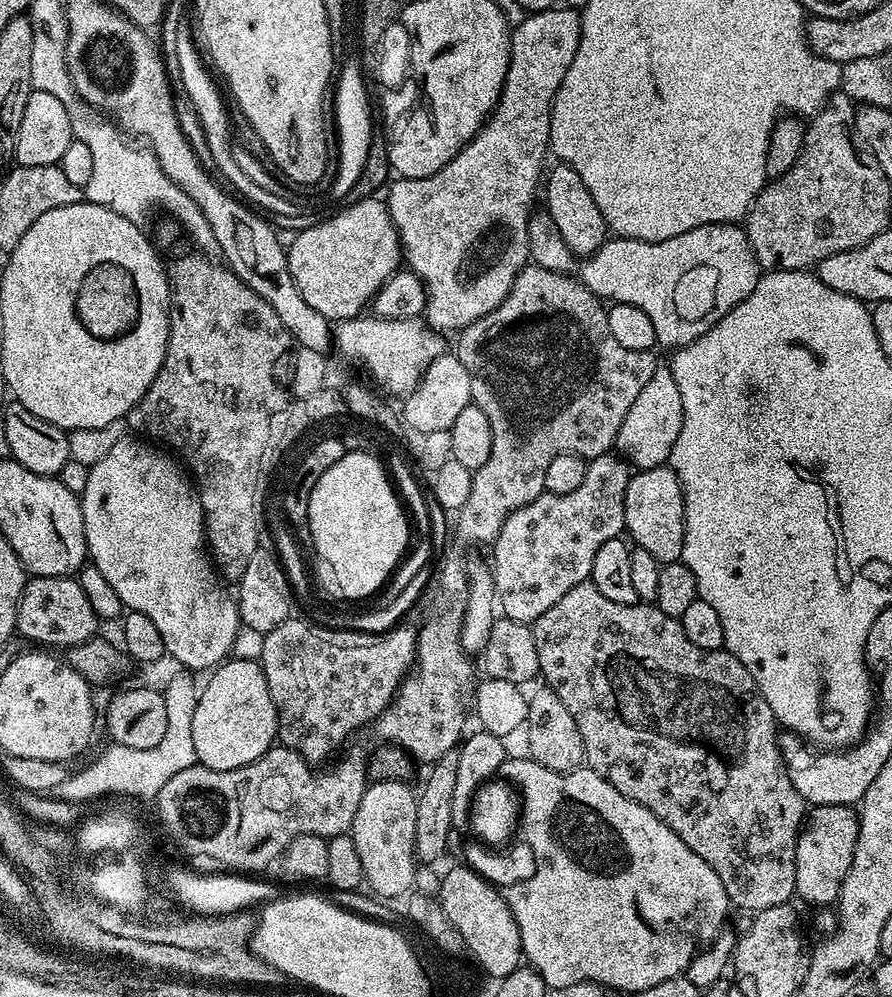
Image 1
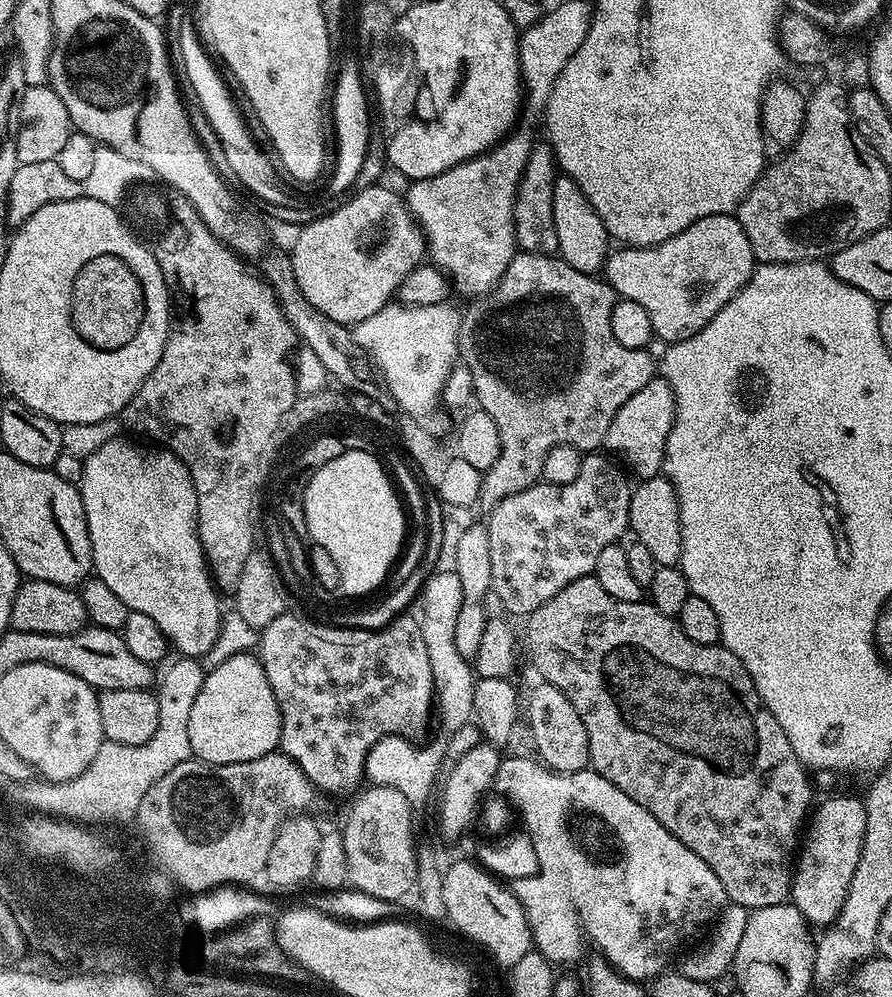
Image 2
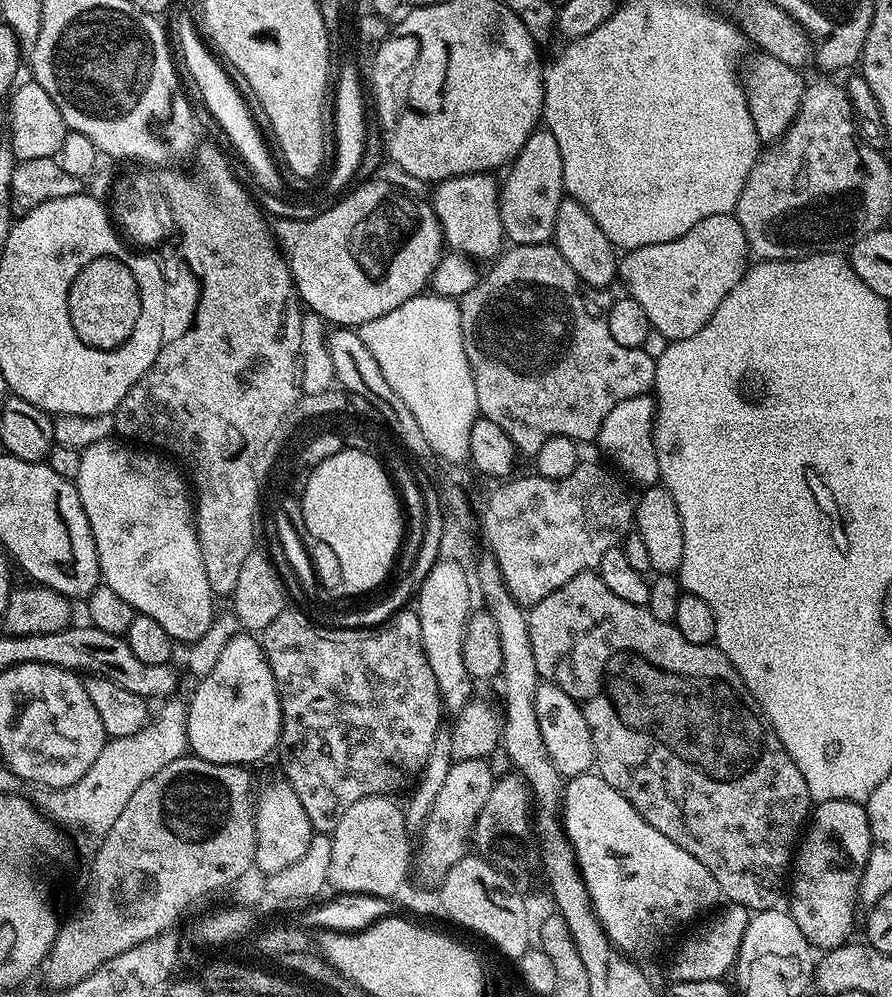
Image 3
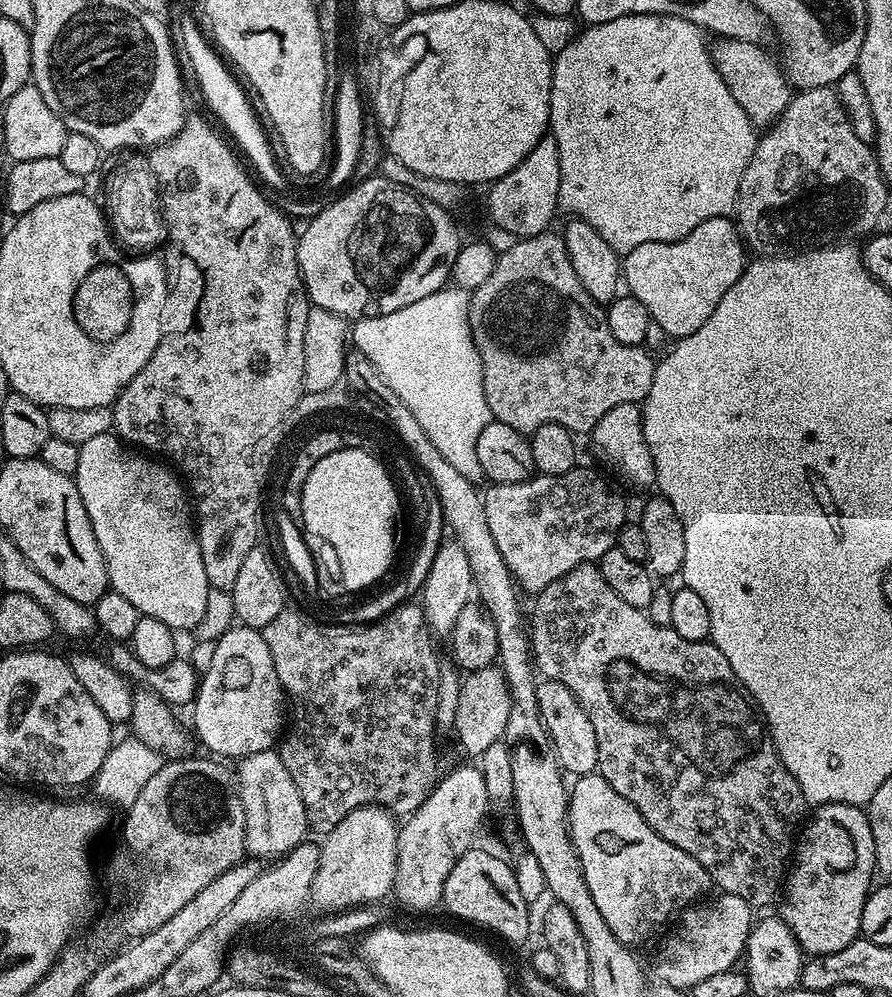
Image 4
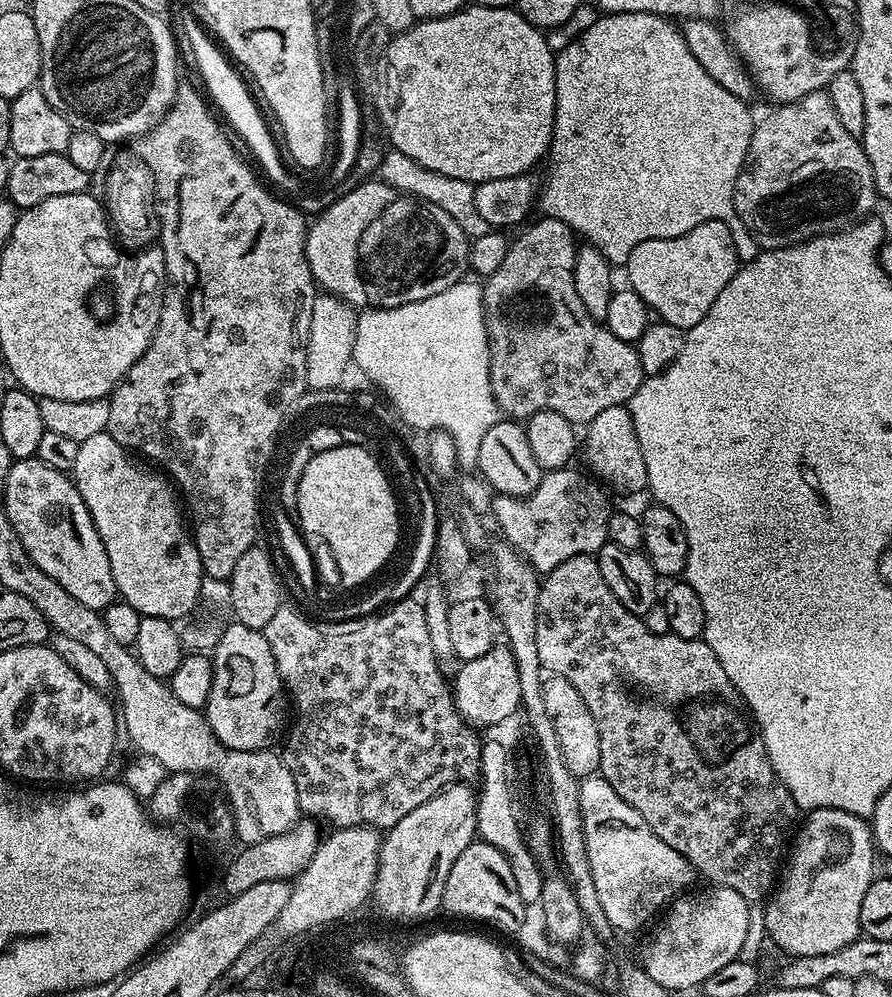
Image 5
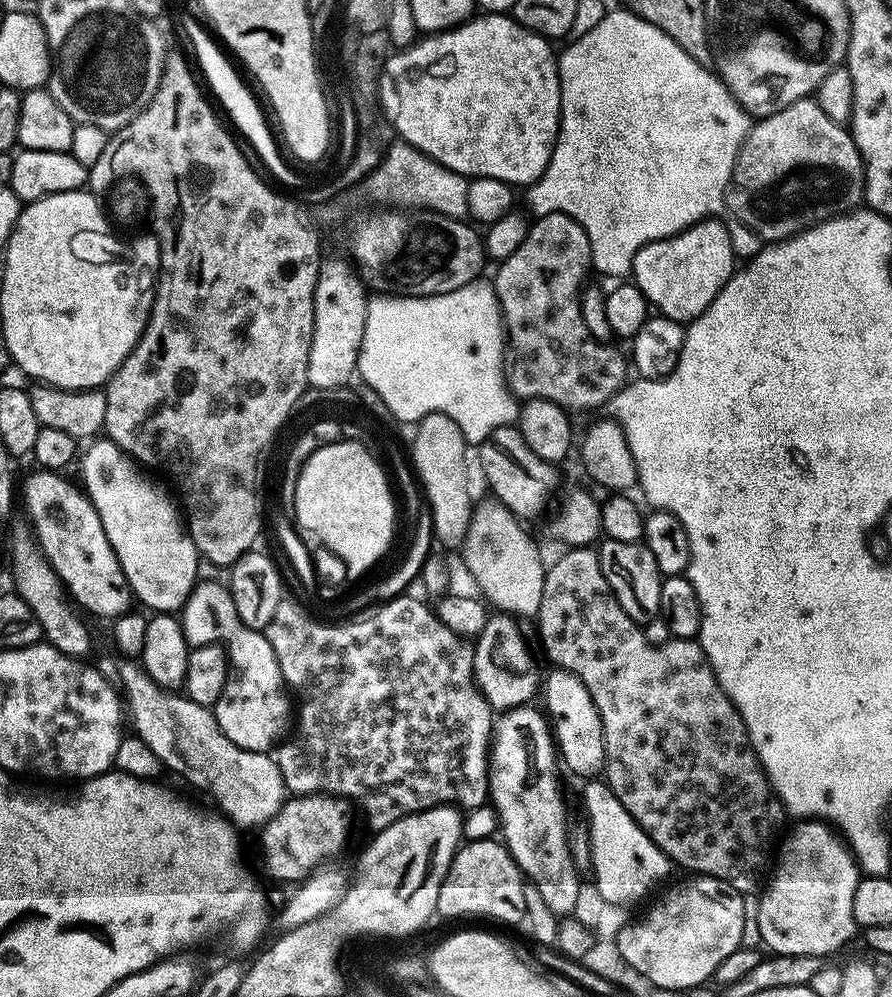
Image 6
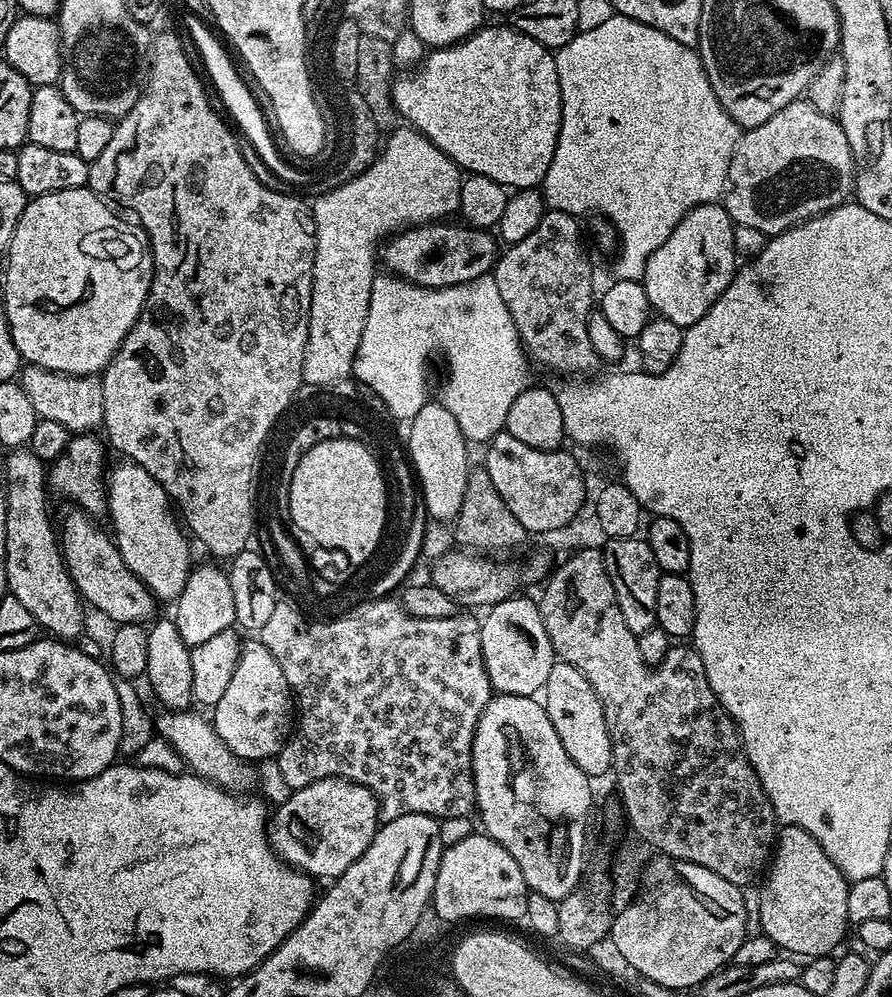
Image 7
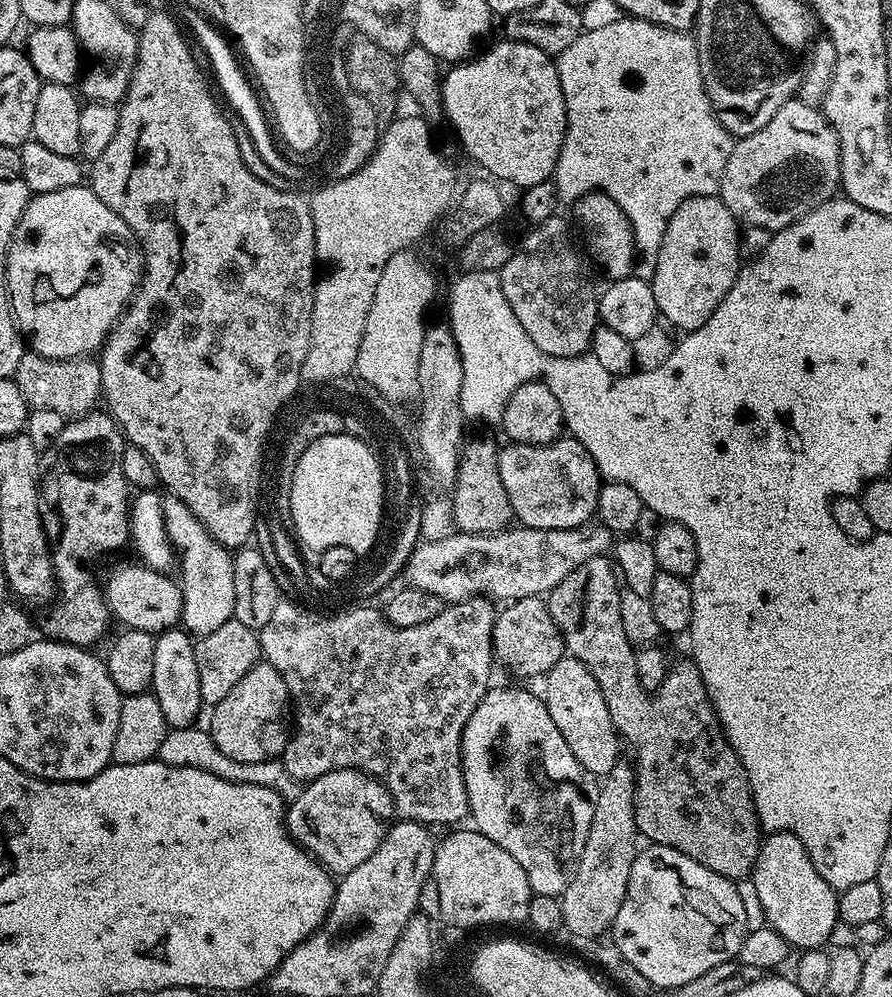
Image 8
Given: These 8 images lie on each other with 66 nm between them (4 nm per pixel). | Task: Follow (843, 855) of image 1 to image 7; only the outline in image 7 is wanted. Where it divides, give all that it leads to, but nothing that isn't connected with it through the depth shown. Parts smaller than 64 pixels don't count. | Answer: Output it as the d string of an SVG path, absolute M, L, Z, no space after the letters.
M783 825L777 831L773 852L769 857L769 864L763 873L761 882L758 889L763 935L770 937L781 951L800 958L824 956L834 952L833 949L843 938L845 930L848 930L846 894L849 881L834 866L812 835L806 833L806 830L802 830L801 827Z

